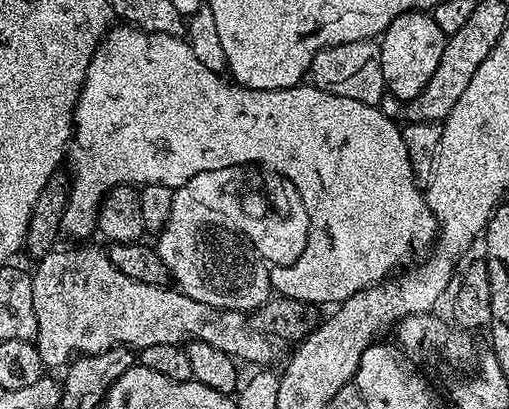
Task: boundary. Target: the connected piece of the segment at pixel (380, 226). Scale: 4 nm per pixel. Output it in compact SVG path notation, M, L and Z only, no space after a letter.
M125 22L119 23L117 26L111 27L107 31L98 44L98 49L92 54L92 62L88 66L84 86L80 90L78 101L74 107L72 140L76 146L71 147L68 152L68 172L72 179L66 197L66 209L62 215L62 232L65 235L95 235L98 226L98 208L102 205L103 198L108 194L108 190L121 184L133 184L135 186L163 184L177 190L189 185L191 183L189 180L196 179L201 172L203 174L218 172L231 166L231 164L238 164L242 160L256 161L269 156L275 163L275 167L279 168L283 174L291 176L302 187L300 196L306 196L306 205L310 207L310 217L314 219L314 233L310 236L310 248L306 248L306 256L301 256L302 265L293 268L291 264L287 263L283 267L283 272L271 271L270 286L277 295L287 296L293 300L315 306L323 306L322 304L337 306L343 300L352 298L357 292L362 292L365 288L371 288L374 284L380 284L387 279L395 271L393 268L397 264L405 262L406 255L409 254L413 244L422 248L425 244L430 246L435 243L438 221L435 220L432 210L426 204L423 189L412 170L412 162L408 162L408 150L404 147L402 128L399 125L394 125L395 121L383 114L381 107L356 102L356 98L340 98L340 94L328 94L309 82L298 84L295 88L281 88L280 90L246 88L243 84L231 83L225 75L206 69L197 60L196 54L192 54L189 44L182 36L146 32L142 28L135 28Z

